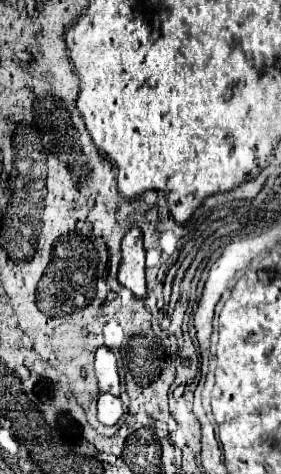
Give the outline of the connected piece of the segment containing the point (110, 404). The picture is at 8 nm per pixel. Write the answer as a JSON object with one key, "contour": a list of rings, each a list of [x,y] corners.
{"contour":[[[100,393],[98,397],[98,421],[102,425],[114,425],[122,415],[122,401],[114,395]]]}

